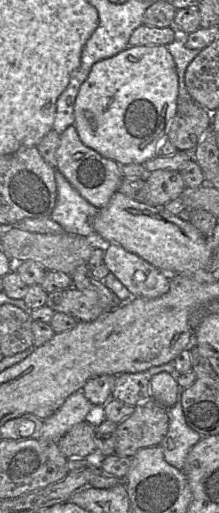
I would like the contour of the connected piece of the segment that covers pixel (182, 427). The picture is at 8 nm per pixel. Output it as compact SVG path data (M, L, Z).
M179 400L168 408L168 415L168 431L158 445L162 447L166 462L182 471L191 448L201 440L202 436L186 423Z

